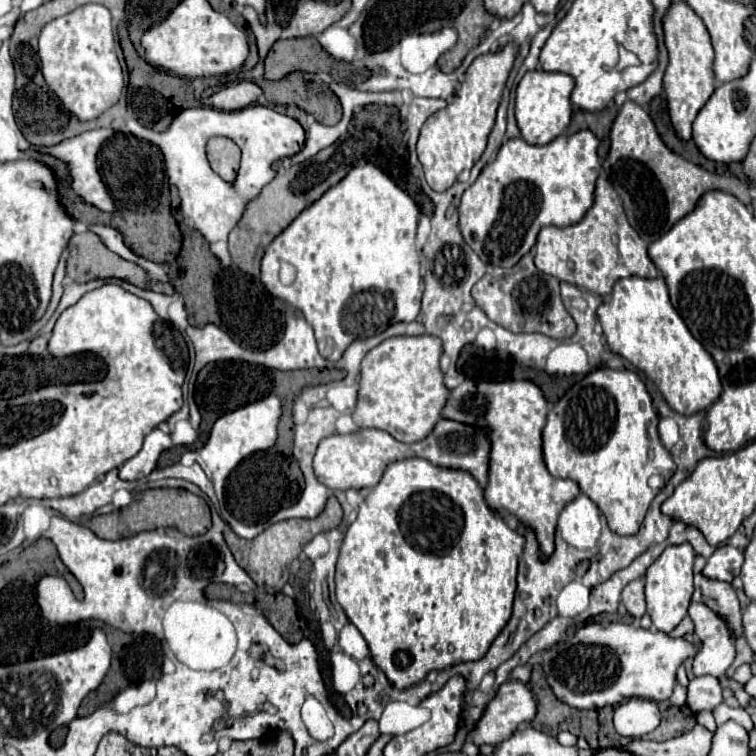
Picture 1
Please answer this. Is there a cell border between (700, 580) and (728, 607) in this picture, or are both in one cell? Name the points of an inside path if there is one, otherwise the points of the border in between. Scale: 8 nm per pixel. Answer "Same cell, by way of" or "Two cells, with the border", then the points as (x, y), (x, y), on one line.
Same cell, by way of (726, 604)

